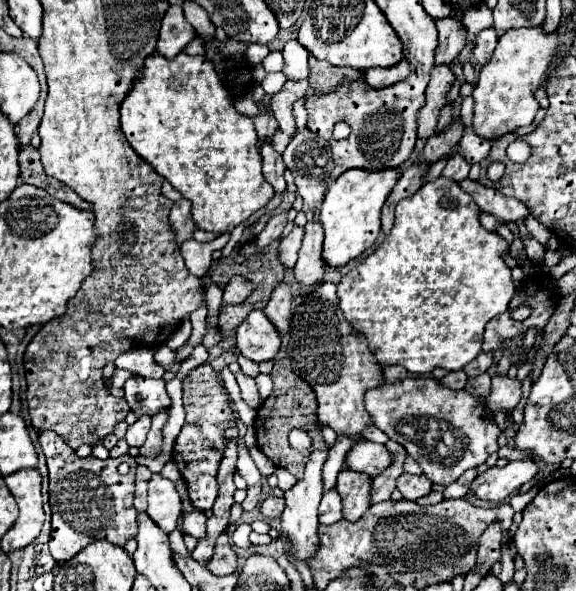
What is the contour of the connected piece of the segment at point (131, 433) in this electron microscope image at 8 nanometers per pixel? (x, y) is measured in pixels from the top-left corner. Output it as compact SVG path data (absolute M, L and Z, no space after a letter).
M139 418L133 426L129 426L127 436L125 436L127 444L135 446L135 448L143 446L143 442L147 438L147 432L149 432L149 426L151 426L151 418Z

